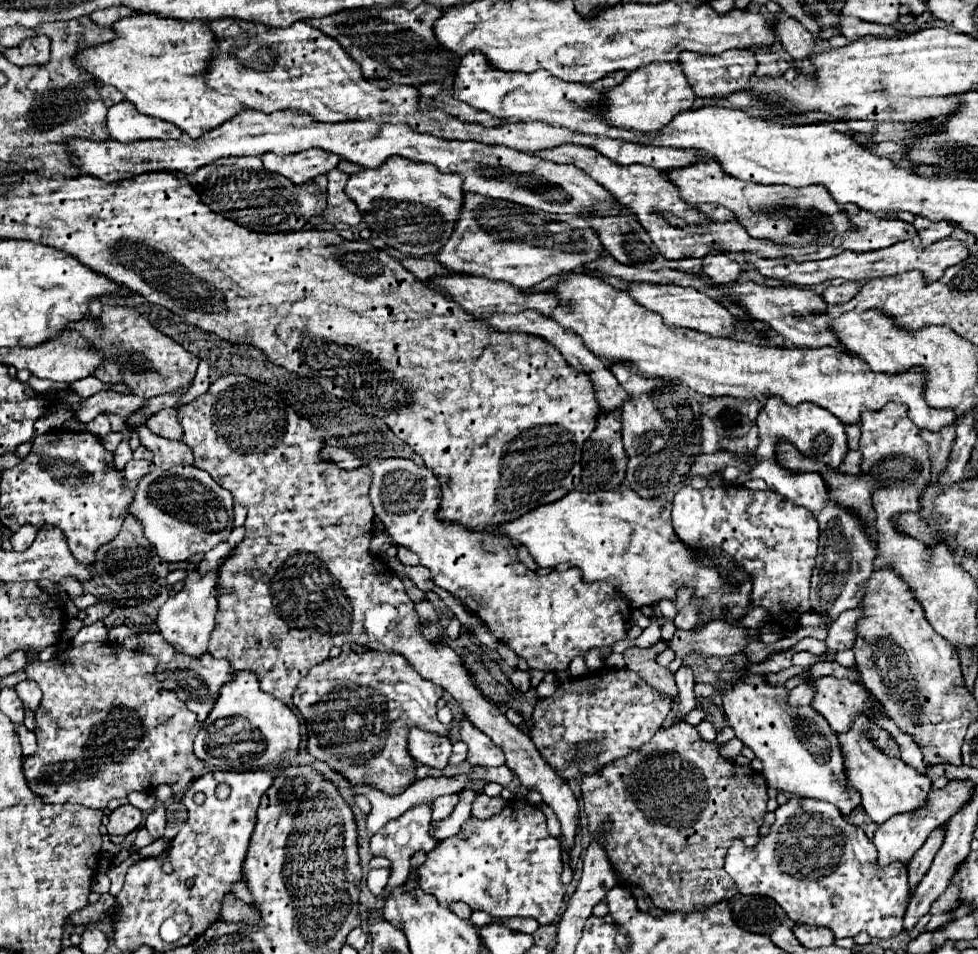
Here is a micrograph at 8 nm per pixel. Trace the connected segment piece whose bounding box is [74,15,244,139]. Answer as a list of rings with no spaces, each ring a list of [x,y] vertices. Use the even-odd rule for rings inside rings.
[[[130,15],[114,23],[112,31],[116,33],[116,39],[94,47],[80,47],[74,55],[74,63],[76,67],[86,69],[90,75],[94,75],[96,81],[116,87],[128,101],[136,105],[136,109],[142,115],[170,121],[182,131],[186,131],[192,139],[198,139],[202,133],[218,127],[220,123],[244,109],[235,97],[224,96],[204,83],[206,63],[210,61],[212,49],[216,47],[216,37],[208,29],[206,21],[182,21],[156,15]]]

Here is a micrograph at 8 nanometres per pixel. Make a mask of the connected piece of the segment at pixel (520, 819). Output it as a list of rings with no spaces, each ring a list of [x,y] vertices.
[[[508,803],[498,815],[484,821],[474,817],[468,819],[458,835],[440,841],[438,847],[428,853],[418,875],[420,889],[432,893],[444,907],[452,901],[464,901],[472,909],[486,911],[494,917],[532,917],[540,925],[550,925],[558,917],[566,895],[566,885],[560,881],[560,841],[546,831],[544,813],[530,803]]]

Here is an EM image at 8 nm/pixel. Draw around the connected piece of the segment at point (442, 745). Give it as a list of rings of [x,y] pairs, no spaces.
[[[422,727],[408,729],[408,751],[418,761],[432,769],[444,769],[452,753],[452,743],[448,737],[434,735]]]

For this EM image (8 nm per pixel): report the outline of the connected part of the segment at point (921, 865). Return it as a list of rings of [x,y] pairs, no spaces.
[[[944,827],[934,829],[934,831],[928,835],[926,843],[920,847],[920,851],[914,853],[914,857],[912,857],[912,861],[910,861],[910,887],[912,887],[912,889],[914,889],[916,883],[922,879],[922,875],[930,869],[930,863],[932,863],[934,855],[938,853],[940,845],[944,843],[944,833],[946,833]]]

